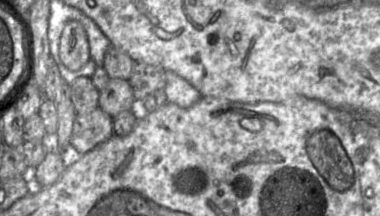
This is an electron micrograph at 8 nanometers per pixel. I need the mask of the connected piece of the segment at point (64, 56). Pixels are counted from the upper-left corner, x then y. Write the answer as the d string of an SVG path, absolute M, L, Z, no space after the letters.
M78 21L65 25L60 36L59 58L70 71L78 71L90 59L87 34Z

